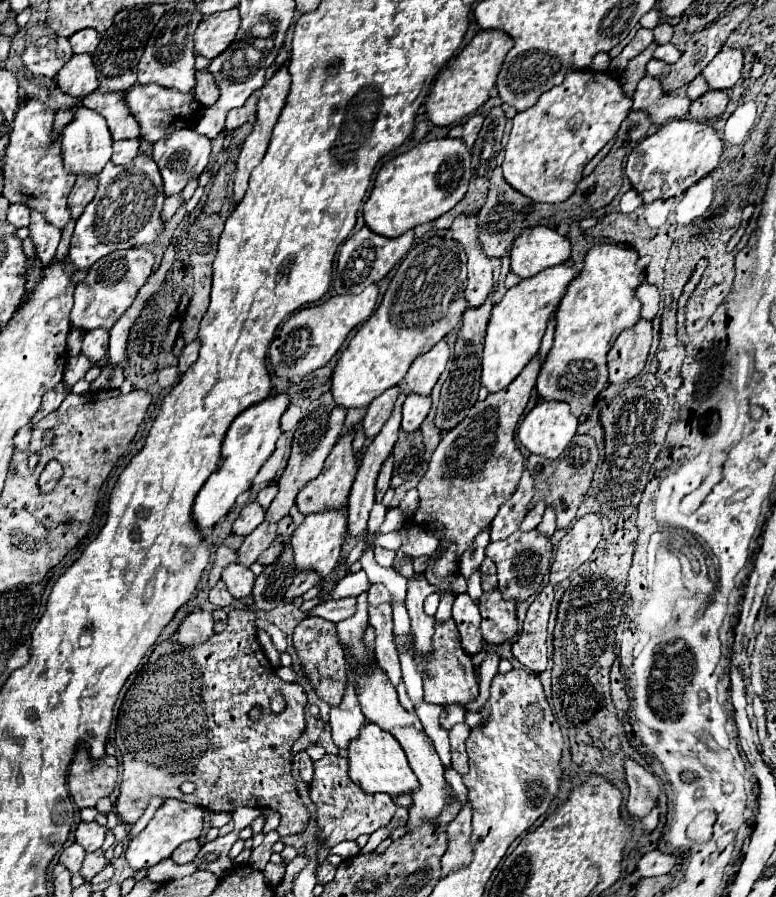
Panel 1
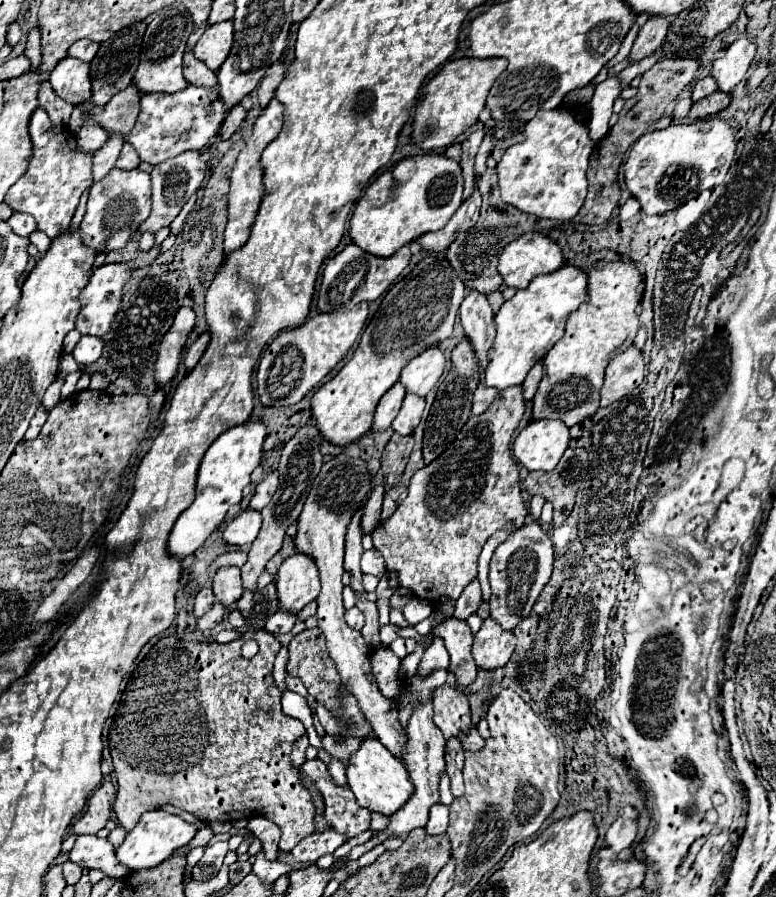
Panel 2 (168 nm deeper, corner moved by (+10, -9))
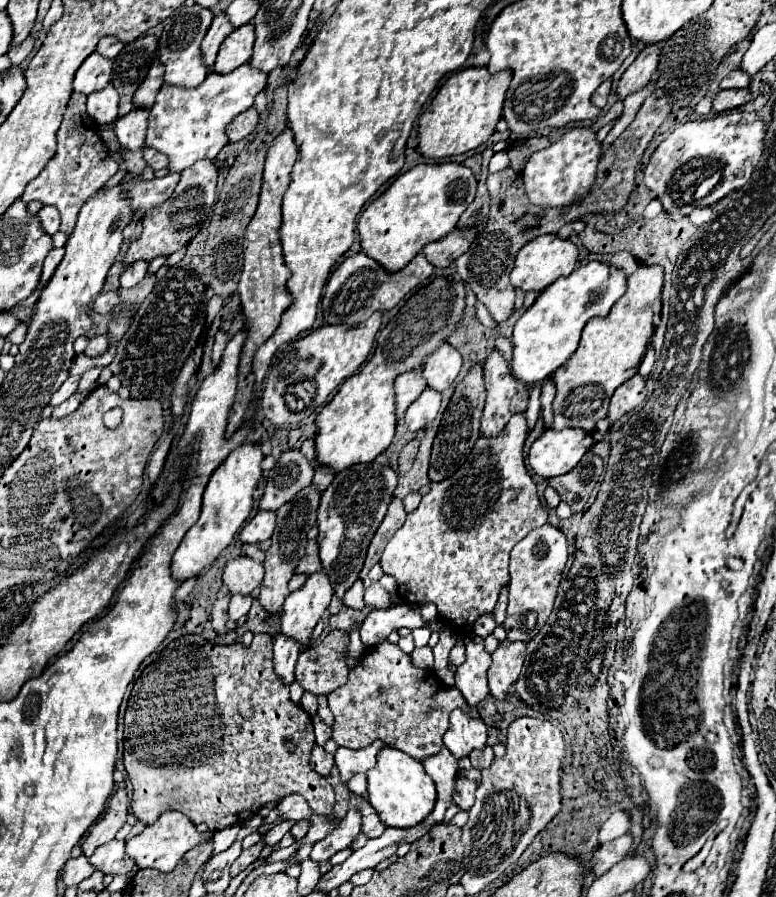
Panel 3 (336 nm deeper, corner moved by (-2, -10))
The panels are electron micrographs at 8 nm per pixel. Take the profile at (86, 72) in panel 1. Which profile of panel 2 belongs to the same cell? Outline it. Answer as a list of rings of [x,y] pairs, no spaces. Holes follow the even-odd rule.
[[[64,57],[50,73],[50,85],[60,99],[72,105],[80,105],[90,99],[90,65]]]

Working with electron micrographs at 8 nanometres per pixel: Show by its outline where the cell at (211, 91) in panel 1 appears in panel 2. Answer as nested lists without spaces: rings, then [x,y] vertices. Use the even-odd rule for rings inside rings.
[[[188,51],[184,55],[184,77],[190,85],[200,85],[206,89],[214,89],[214,85],[218,85],[216,81],[216,73],[206,69],[206,65],[202,61],[198,61],[192,51]]]

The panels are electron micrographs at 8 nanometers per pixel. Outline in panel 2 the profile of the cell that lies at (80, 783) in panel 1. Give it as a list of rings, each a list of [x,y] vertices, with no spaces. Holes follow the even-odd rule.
[[[104,781],[98,789],[94,789],[94,793],[86,803],[86,811],[74,819],[72,831],[76,835],[84,835],[84,833],[94,835],[96,831],[100,831],[110,819],[114,793],[116,793],[116,787],[110,781]]]

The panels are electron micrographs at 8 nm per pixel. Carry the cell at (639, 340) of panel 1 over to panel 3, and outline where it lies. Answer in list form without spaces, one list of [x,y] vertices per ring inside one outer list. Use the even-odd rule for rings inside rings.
[[[636,374],[614,392],[608,408],[608,420],[616,422],[626,412],[638,408],[644,402],[644,398],[646,398],[646,380],[640,374]]]

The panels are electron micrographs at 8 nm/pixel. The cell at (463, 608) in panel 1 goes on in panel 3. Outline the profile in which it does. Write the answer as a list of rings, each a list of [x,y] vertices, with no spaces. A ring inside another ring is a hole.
[[[478,636],[466,638],[466,662],[456,670],[456,688],[464,694],[468,706],[478,706],[488,696],[486,672],[492,664],[484,650],[484,640]]]

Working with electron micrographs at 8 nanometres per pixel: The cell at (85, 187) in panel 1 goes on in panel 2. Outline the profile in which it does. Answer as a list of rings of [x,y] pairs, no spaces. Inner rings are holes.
[[[110,137],[108,143],[98,153],[94,153],[94,157],[92,157],[92,183],[98,183],[114,167],[114,161],[118,159],[122,145],[124,145],[122,137]]]

